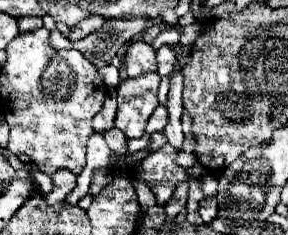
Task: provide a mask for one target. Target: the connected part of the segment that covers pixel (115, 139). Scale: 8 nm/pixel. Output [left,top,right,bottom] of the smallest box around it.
[104,127,128,155]

